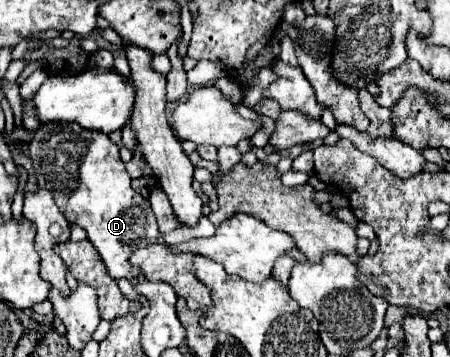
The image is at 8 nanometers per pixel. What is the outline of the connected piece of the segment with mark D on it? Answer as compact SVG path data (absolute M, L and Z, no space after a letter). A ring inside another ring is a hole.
M40 124L28 146L38 184L54 194L56 206L68 222L86 230L110 276L114 280L136 280L140 272L128 258L140 246L150 244L142 234L154 234L154 240L158 240L160 232L150 202L130 186L132 178L120 160L120 148L108 134L92 132L78 124Z

